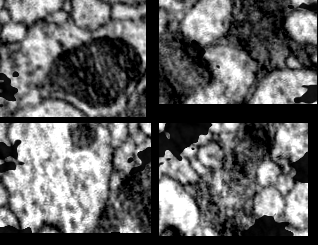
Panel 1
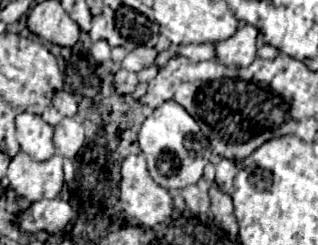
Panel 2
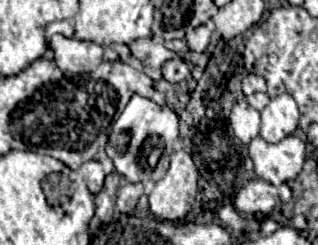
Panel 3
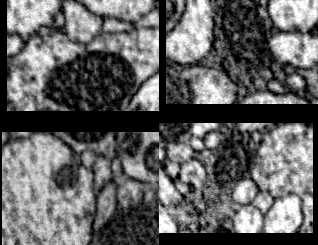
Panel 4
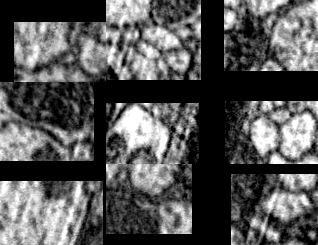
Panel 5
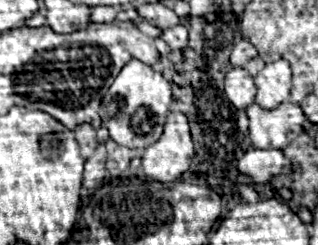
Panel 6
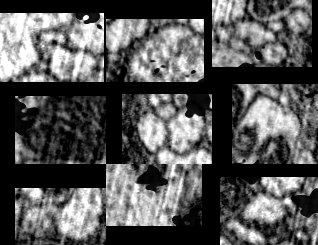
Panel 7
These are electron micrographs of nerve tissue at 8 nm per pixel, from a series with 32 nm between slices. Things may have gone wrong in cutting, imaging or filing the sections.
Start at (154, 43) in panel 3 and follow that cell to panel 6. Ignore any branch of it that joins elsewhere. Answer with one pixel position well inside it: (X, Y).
(161, 17)

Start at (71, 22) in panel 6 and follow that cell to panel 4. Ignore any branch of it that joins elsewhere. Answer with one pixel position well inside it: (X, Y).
(82, 27)

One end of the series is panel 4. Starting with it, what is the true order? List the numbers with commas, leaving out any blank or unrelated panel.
4, 1, 2, 6, 5, 7, 3

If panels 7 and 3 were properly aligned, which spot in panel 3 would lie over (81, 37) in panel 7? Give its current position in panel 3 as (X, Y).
(86, 29)

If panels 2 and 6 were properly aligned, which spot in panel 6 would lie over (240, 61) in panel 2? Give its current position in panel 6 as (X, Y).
(63, 28)

